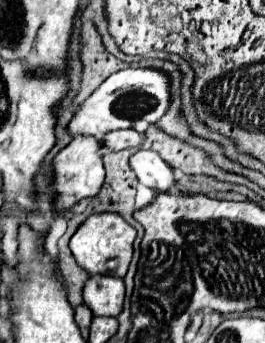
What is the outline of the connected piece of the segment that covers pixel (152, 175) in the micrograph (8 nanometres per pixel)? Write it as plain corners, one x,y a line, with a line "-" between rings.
136,151
130,159
132,171
138,175
140,183
156,193
168,193
176,185
174,169
166,165
154,151

